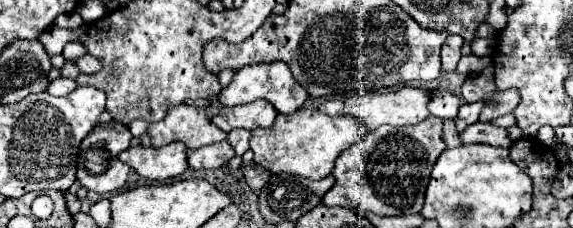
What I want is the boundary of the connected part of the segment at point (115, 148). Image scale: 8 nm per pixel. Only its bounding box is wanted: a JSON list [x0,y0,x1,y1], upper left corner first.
[77,122,131,194]

